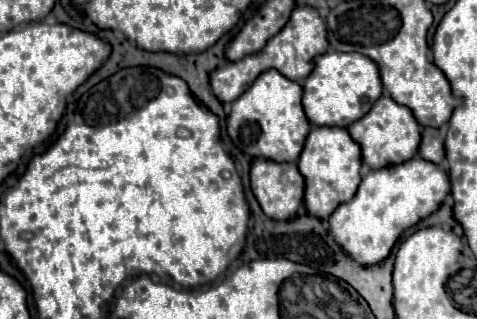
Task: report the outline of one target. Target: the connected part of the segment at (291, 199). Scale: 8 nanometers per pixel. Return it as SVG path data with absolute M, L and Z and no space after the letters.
M266 158L254 160L250 170L250 186L262 210L272 220L290 220L304 202L304 176L300 174L298 166L290 162L274 162Z

